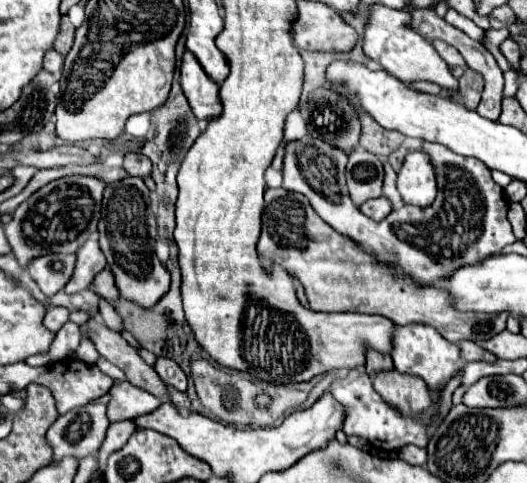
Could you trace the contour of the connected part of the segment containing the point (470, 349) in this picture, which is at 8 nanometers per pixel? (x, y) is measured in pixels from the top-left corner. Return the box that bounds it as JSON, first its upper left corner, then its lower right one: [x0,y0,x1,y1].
[461,342,497,362]

